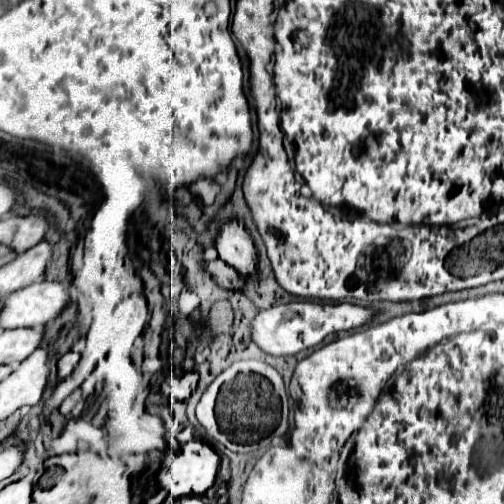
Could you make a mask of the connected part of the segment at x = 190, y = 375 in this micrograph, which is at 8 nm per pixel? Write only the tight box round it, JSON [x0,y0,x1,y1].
[166,371,198,402]

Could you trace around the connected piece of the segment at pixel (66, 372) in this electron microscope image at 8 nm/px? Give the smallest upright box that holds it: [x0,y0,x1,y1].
[57,353,81,379]

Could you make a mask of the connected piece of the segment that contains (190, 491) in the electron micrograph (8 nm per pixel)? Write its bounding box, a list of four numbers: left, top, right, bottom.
[159,441,219,497]

